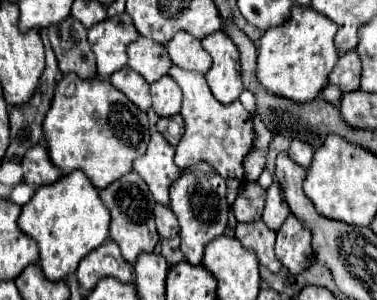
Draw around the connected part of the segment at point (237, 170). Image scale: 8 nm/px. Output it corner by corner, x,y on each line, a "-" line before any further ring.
170,68
170,76
178,82
184,92
182,102
182,118
184,118
184,134
176,146
176,166
180,170
188,170
198,162
206,162
226,180
226,200
232,204
236,200
238,188
244,182
244,156
254,148
254,114
246,112
240,100
224,106
214,100
204,74
186,72
180,68

